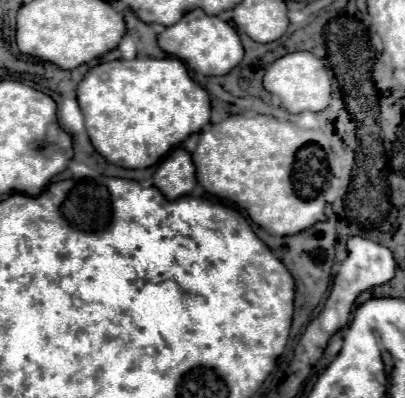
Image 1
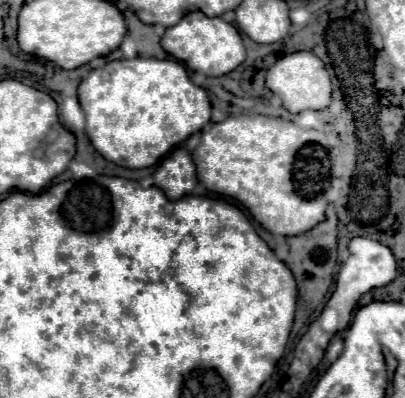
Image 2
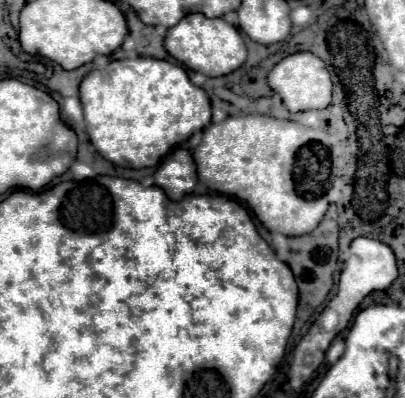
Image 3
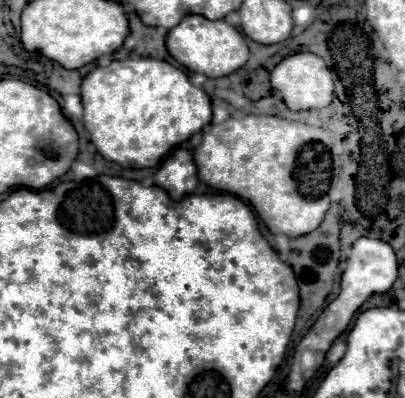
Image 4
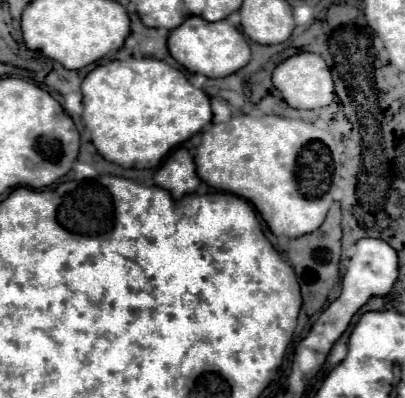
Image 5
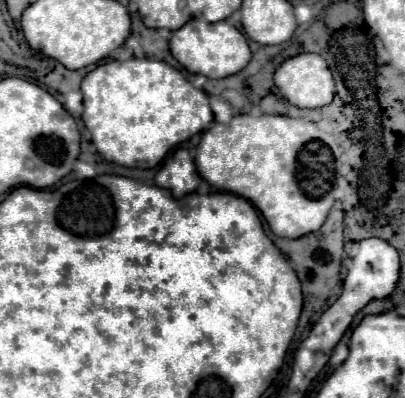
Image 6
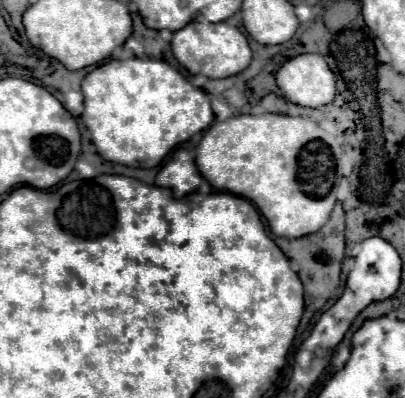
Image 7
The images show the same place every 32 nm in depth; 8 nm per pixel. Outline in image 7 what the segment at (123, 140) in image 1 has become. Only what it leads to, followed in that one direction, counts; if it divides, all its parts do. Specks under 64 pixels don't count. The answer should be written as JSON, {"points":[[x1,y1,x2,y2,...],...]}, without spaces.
{"points":[[152,58,110,60,106,64,100,64,82,80,82,94,84,94,82,120,92,134,92,142,98,148,98,154,104,160,132,168,156,168,174,146,190,140,196,132,206,130,214,120,208,94,192,86,176,68,168,66,162,60]]}

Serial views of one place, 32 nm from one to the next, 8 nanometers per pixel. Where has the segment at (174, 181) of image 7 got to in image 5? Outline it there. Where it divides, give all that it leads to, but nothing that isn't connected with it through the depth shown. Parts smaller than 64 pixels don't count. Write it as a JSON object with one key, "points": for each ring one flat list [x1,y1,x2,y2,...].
{"points":[[176,148,172,154,168,154,160,170,154,174,154,182,168,190,174,200,192,194,198,188,200,178,196,174,196,164,190,152,186,148]]}

